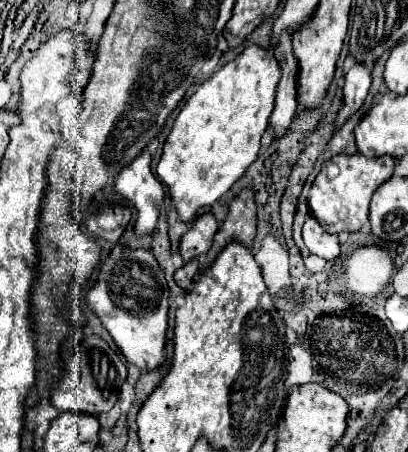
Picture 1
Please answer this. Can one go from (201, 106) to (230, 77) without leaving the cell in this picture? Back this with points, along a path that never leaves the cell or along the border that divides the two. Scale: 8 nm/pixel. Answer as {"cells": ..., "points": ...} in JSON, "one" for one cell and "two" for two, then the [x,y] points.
{"cells":"one","points":[[221,109]]}

